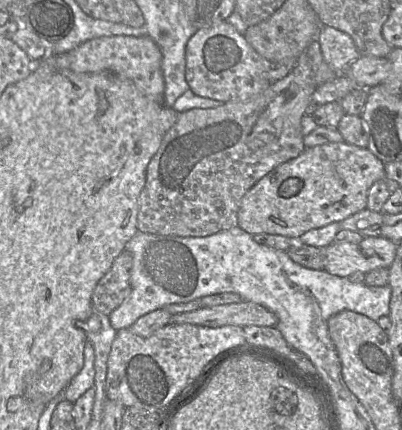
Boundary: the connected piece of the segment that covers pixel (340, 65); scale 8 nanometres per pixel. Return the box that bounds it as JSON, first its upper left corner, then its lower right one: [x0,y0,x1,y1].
[317,26,360,73]

